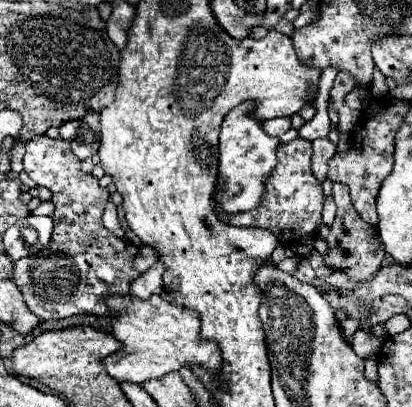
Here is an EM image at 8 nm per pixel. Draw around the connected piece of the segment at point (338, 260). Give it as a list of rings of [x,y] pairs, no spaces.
[[[334,183],[334,193],[332,193],[334,201],[336,201],[336,219],[332,223],[332,229],[330,229],[330,235],[328,235],[328,245],[330,245],[330,253],[324,257],[324,263],[330,265],[330,267],[336,267],[336,269],[342,269],[346,271],[354,281],[358,283],[366,283],[368,279],[372,279],[372,275],[380,269],[384,257],[386,257],[386,251],[384,251],[384,245],[380,243],[380,237],[376,233],[376,229],[368,223],[364,223],[356,209],[352,207],[350,203],[350,193],[348,193],[348,187],[344,183]]]

